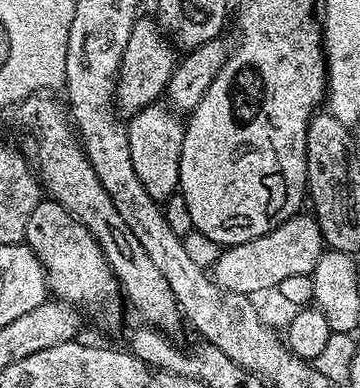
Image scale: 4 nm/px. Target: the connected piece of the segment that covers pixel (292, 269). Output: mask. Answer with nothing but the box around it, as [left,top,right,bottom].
[211,212,326,296]

